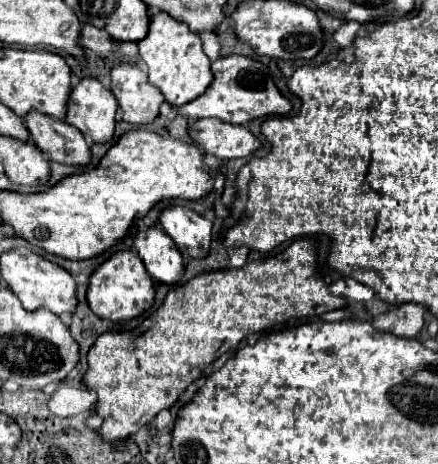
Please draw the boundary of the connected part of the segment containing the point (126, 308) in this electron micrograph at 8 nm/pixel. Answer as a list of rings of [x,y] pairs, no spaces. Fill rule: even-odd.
[[[124,249],[114,253],[108,261],[96,267],[96,271],[88,279],[86,299],[90,309],[104,319],[110,321],[130,321],[152,307],[154,303],[154,281],[148,275],[142,259],[136,251]]]

